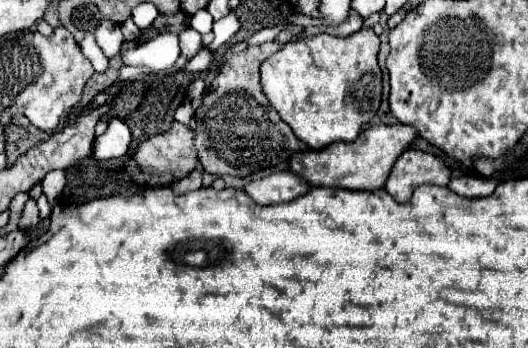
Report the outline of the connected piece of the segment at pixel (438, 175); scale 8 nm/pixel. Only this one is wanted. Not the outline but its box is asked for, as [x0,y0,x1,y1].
[385,148,451,202]

